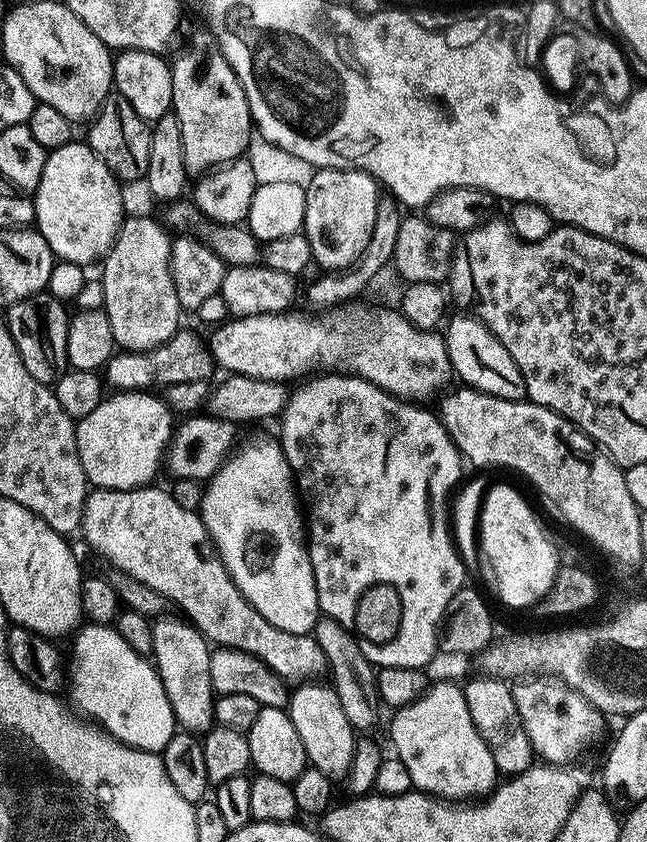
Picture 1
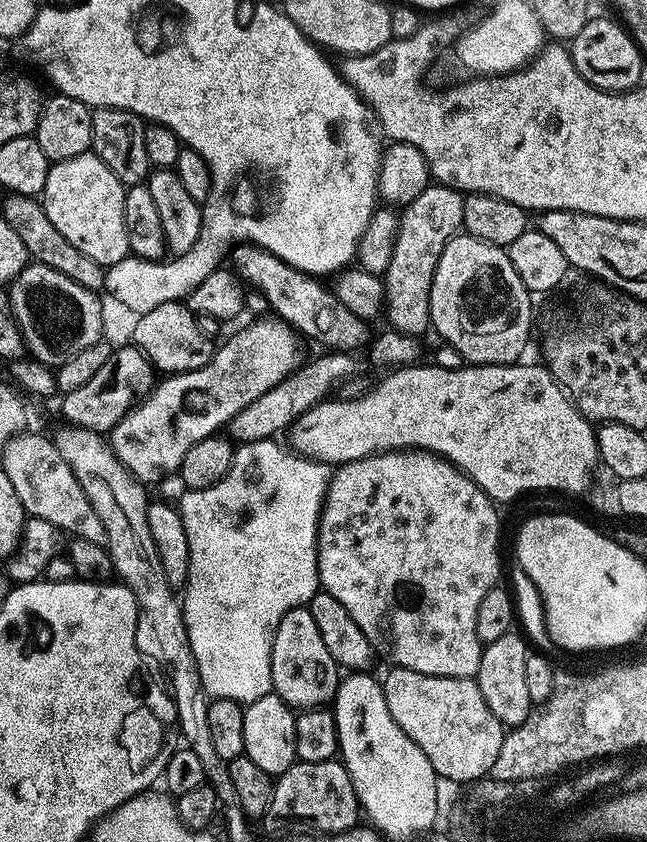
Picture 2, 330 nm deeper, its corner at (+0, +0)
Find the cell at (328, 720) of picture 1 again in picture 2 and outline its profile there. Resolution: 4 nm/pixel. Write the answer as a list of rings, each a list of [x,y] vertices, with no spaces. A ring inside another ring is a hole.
[[[307,607],[292,608],[272,636],[272,692],[293,710],[320,710],[336,699],[342,676]]]

